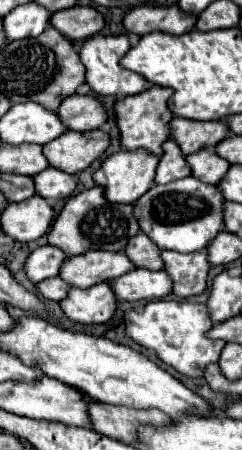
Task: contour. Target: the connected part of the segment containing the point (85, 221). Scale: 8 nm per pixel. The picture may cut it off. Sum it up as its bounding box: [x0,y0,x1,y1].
[49,186,139,256]

